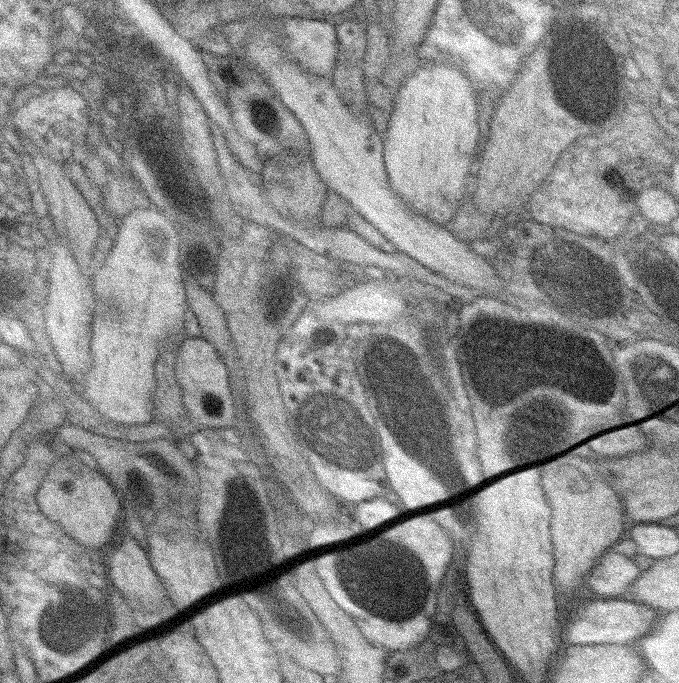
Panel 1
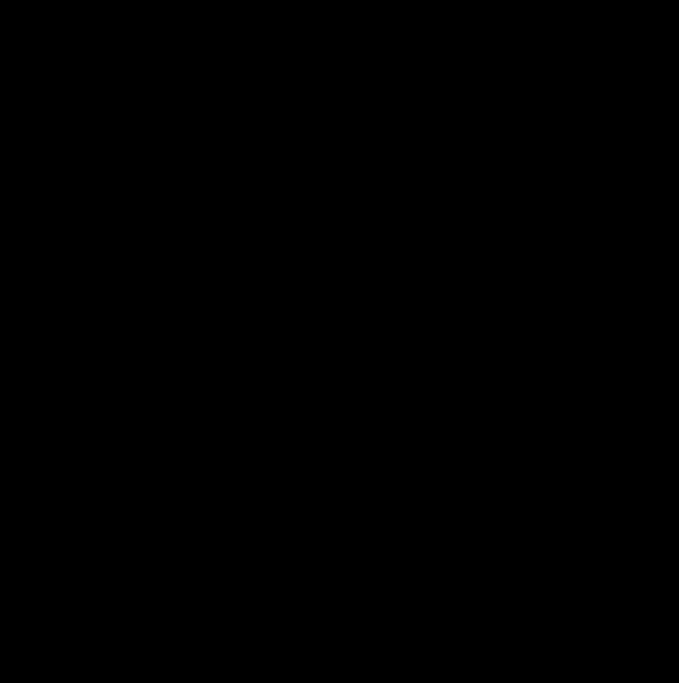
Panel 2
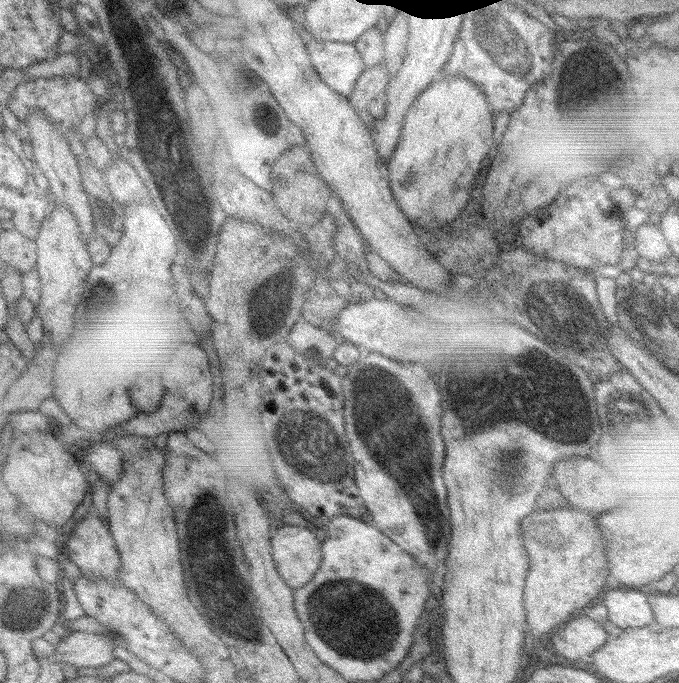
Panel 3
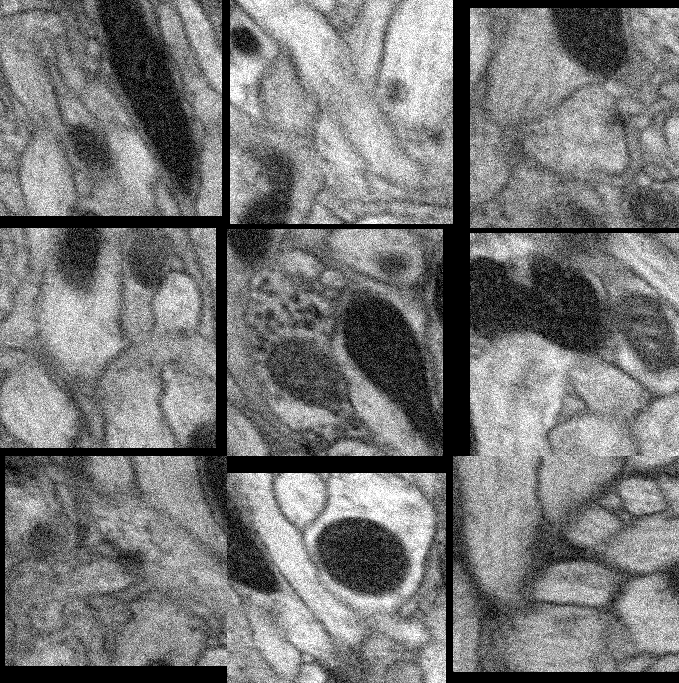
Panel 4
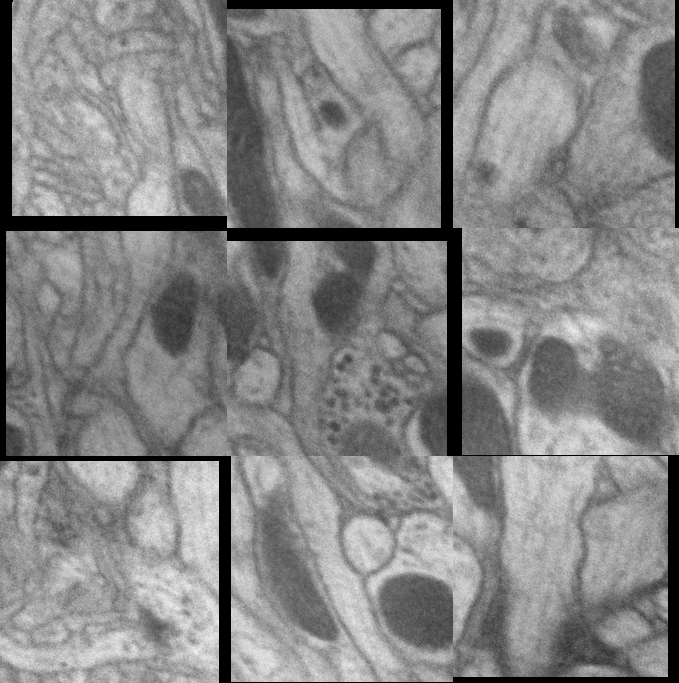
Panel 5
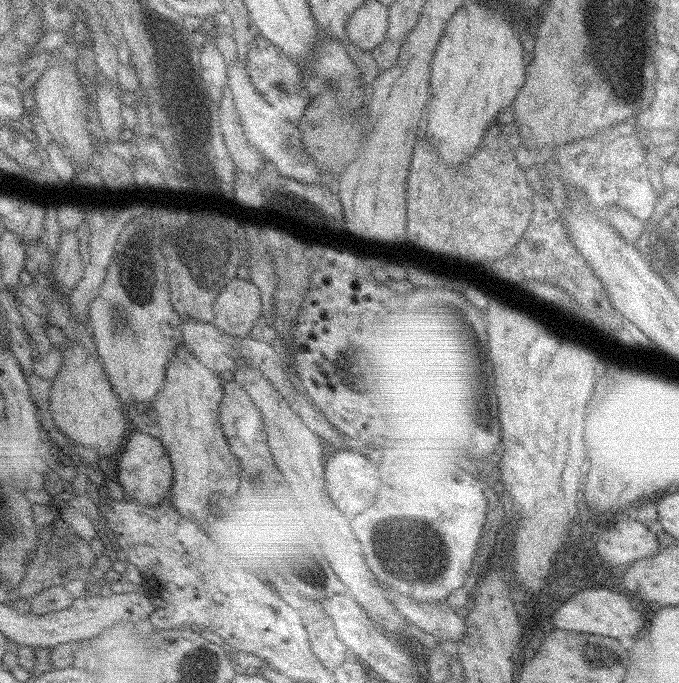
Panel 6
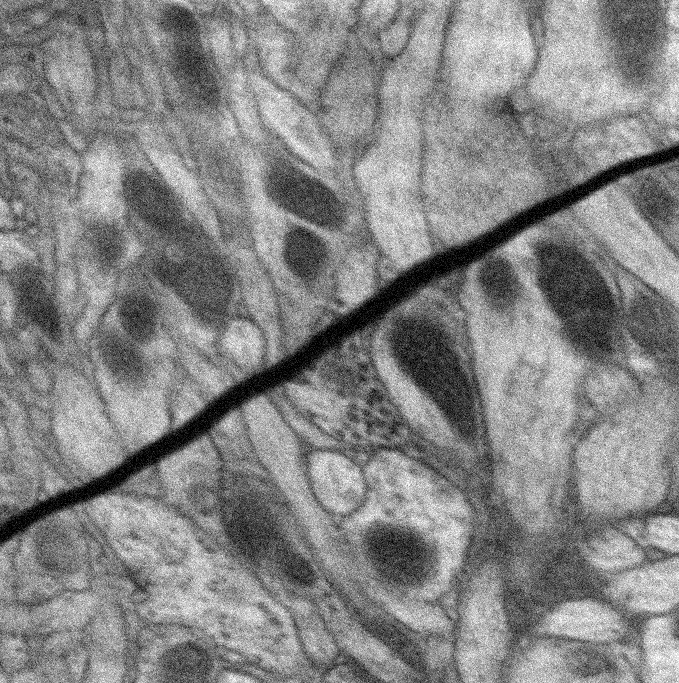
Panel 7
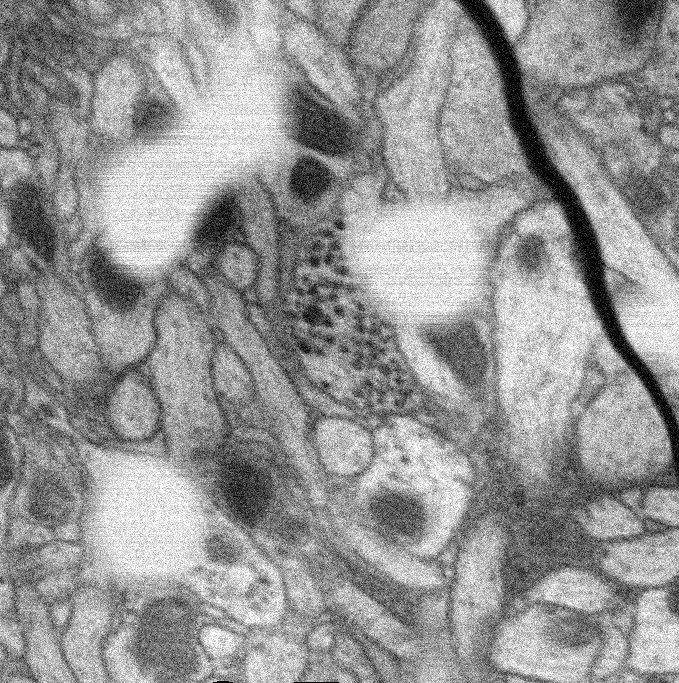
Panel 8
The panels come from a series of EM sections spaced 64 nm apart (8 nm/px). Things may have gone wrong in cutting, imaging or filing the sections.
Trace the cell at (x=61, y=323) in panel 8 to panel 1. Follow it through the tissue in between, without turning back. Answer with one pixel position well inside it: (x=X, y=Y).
(x=85, y=504)

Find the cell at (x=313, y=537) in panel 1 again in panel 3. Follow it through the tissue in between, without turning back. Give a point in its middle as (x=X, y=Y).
(x=296, y=551)

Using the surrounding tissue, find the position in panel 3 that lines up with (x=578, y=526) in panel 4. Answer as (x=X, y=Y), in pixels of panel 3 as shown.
(x=561, y=633)

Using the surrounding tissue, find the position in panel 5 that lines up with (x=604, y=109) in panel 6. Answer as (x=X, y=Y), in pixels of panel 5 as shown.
(x=658, y=157)

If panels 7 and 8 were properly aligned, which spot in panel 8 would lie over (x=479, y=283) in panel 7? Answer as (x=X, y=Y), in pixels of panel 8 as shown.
(x=513, y=259)

